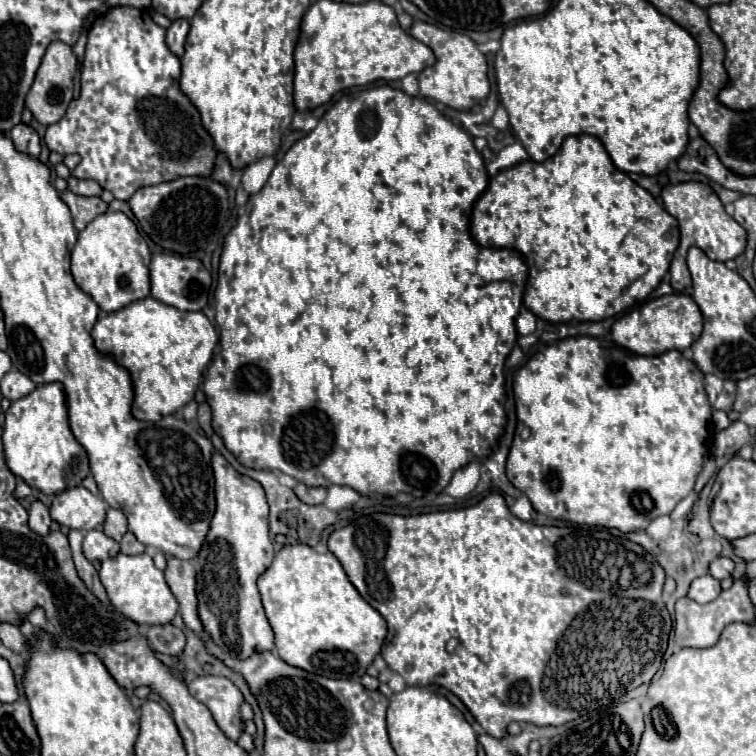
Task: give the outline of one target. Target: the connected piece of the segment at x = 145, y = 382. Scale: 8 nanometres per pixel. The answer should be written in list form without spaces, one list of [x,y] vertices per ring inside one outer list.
[[[151,296],[131,302],[117,312],[101,314],[91,336],[103,354],[113,354],[115,360],[131,372],[135,388],[133,416],[149,422],[175,414],[193,400],[203,370],[211,362],[219,342],[213,324],[203,312],[177,310]]]

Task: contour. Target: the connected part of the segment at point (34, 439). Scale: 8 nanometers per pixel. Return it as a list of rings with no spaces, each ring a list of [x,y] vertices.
[[[61,382],[35,388],[29,396],[11,402],[3,430],[5,460],[13,474],[43,494],[57,494],[75,488],[89,474],[89,458],[69,430],[65,392]]]

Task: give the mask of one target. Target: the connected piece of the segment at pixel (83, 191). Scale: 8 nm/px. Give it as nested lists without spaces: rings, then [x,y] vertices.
[[[67,178],[67,186],[73,194],[79,194],[79,196],[101,196],[101,186],[95,180]]]

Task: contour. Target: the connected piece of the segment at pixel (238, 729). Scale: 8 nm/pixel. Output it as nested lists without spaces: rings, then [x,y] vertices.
[[[197,676],[187,686],[189,692],[211,710],[217,726],[225,732],[225,736],[237,740],[243,732],[239,714],[243,694],[237,690],[237,686],[223,676]]]

